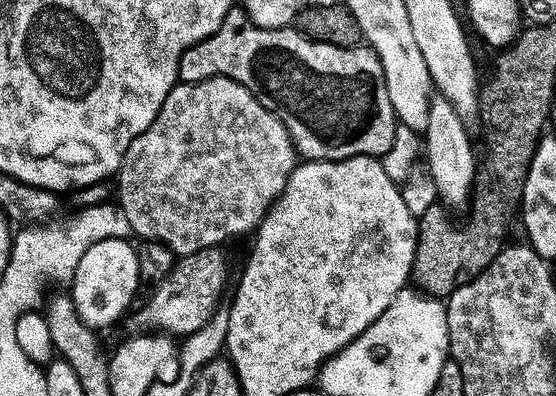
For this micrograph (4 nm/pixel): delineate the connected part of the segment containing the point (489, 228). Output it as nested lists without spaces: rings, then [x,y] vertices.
[[[500,188],[477,191],[471,201],[472,213],[465,224],[455,224],[448,215],[449,209],[435,206],[419,217],[420,236],[416,240],[416,257],[412,266],[415,287],[425,296],[448,298],[469,278],[478,276],[491,267],[506,240],[506,204]]]

